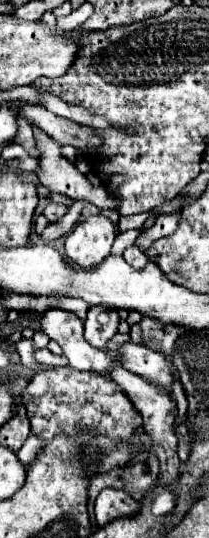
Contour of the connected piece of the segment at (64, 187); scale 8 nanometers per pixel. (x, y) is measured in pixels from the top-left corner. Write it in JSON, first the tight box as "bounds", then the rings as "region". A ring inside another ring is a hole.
{"bounds":[31,125,119,211],"region":[[[31,125],[33,127],[33,135],[35,135],[35,141],[37,141],[37,159],[39,159],[39,167],[35,171],[35,175],[39,177],[39,185],[47,187],[49,193],[61,193],[69,199],[87,199],[89,203],[93,203],[95,207],[99,209],[113,209],[117,211],[119,207],[119,201],[115,199],[115,195],[111,195],[111,191],[107,191],[103,185],[101,187],[95,187],[89,183],[89,179],[69,161],[61,155],[61,145],[51,139],[49,135],[43,135],[43,131],[39,131],[39,127]]]}

